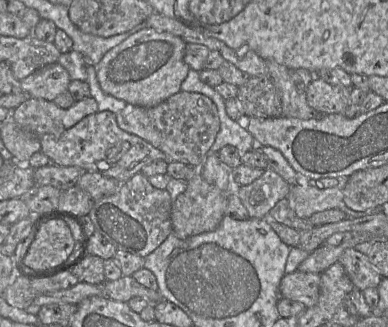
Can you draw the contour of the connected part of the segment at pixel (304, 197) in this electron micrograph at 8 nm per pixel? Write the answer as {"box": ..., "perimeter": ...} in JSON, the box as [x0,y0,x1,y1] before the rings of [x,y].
{"box":[287,184,343,219],"perimeter":[[[311,184],[294,185],[291,186],[287,199],[297,216],[309,219],[314,213],[343,206],[343,184],[327,189],[318,189]]]}

